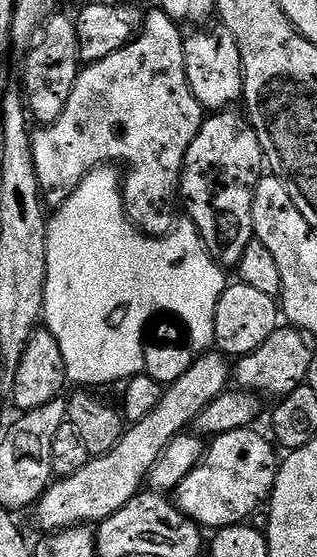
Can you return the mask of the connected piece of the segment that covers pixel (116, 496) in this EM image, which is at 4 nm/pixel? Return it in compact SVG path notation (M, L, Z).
M200 354L196 358L194 365L189 369L189 373L185 373L185 377L181 377L176 383L170 384L164 390L163 397L153 413L149 413L149 417L145 417L145 421L137 421L136 423L130 424L124 430L121 441L112 451L104 455L92 457L85 465L85 469L77 469L77 473L73 473L67 479L59 479L58 481L52 482L46 493L43 494L33 508L33 514L35 514L35 519L39 522L39 527L43 530L43 533L54 533L63 530L65 527L98 525L113 513L117 513L117 509L124 507L132 497L140 494L144 490L153 465L161 457L161 453L167 448L169 441L173 441L175 435L184 434L194 424L195 418L217 396L222 395L224 391L228 390L232 379L232 364L222 354Z

